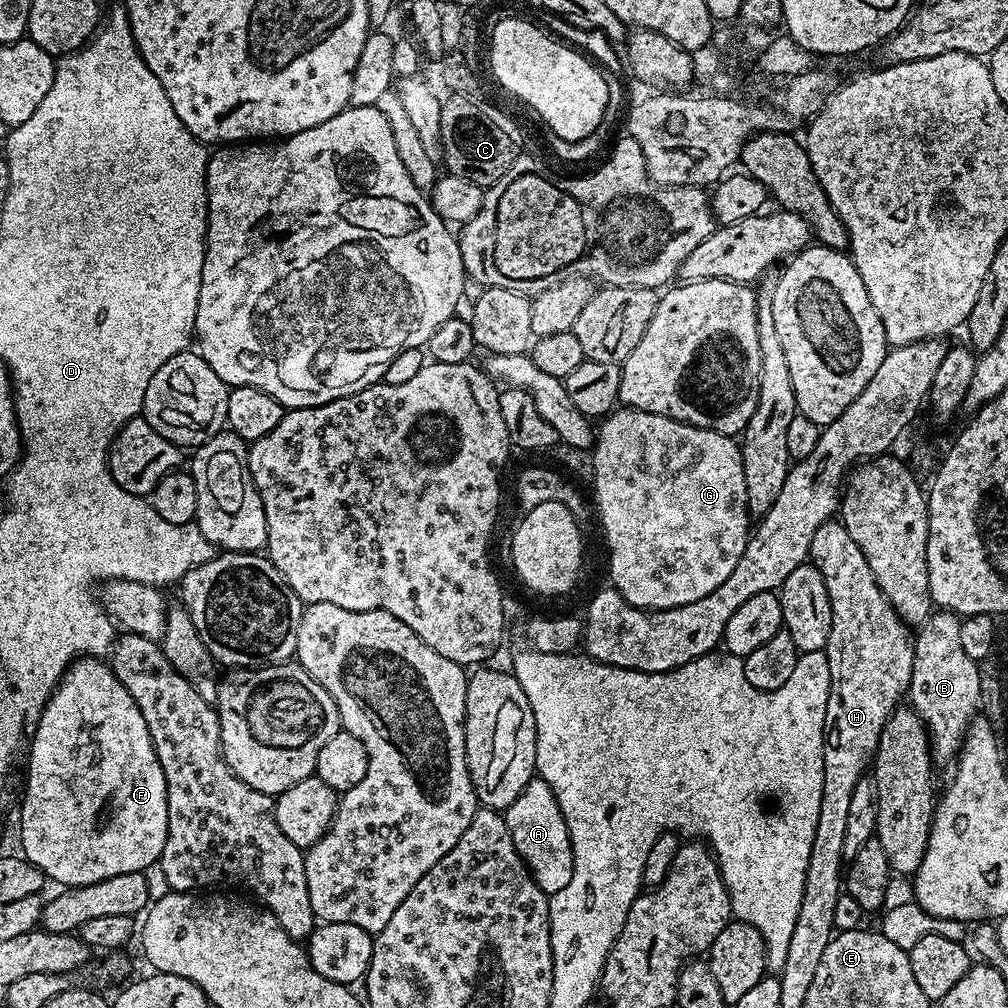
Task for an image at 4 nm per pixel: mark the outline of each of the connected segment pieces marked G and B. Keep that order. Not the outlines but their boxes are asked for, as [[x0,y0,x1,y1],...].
[[591,407,750,610],[907,610,980,765]]

